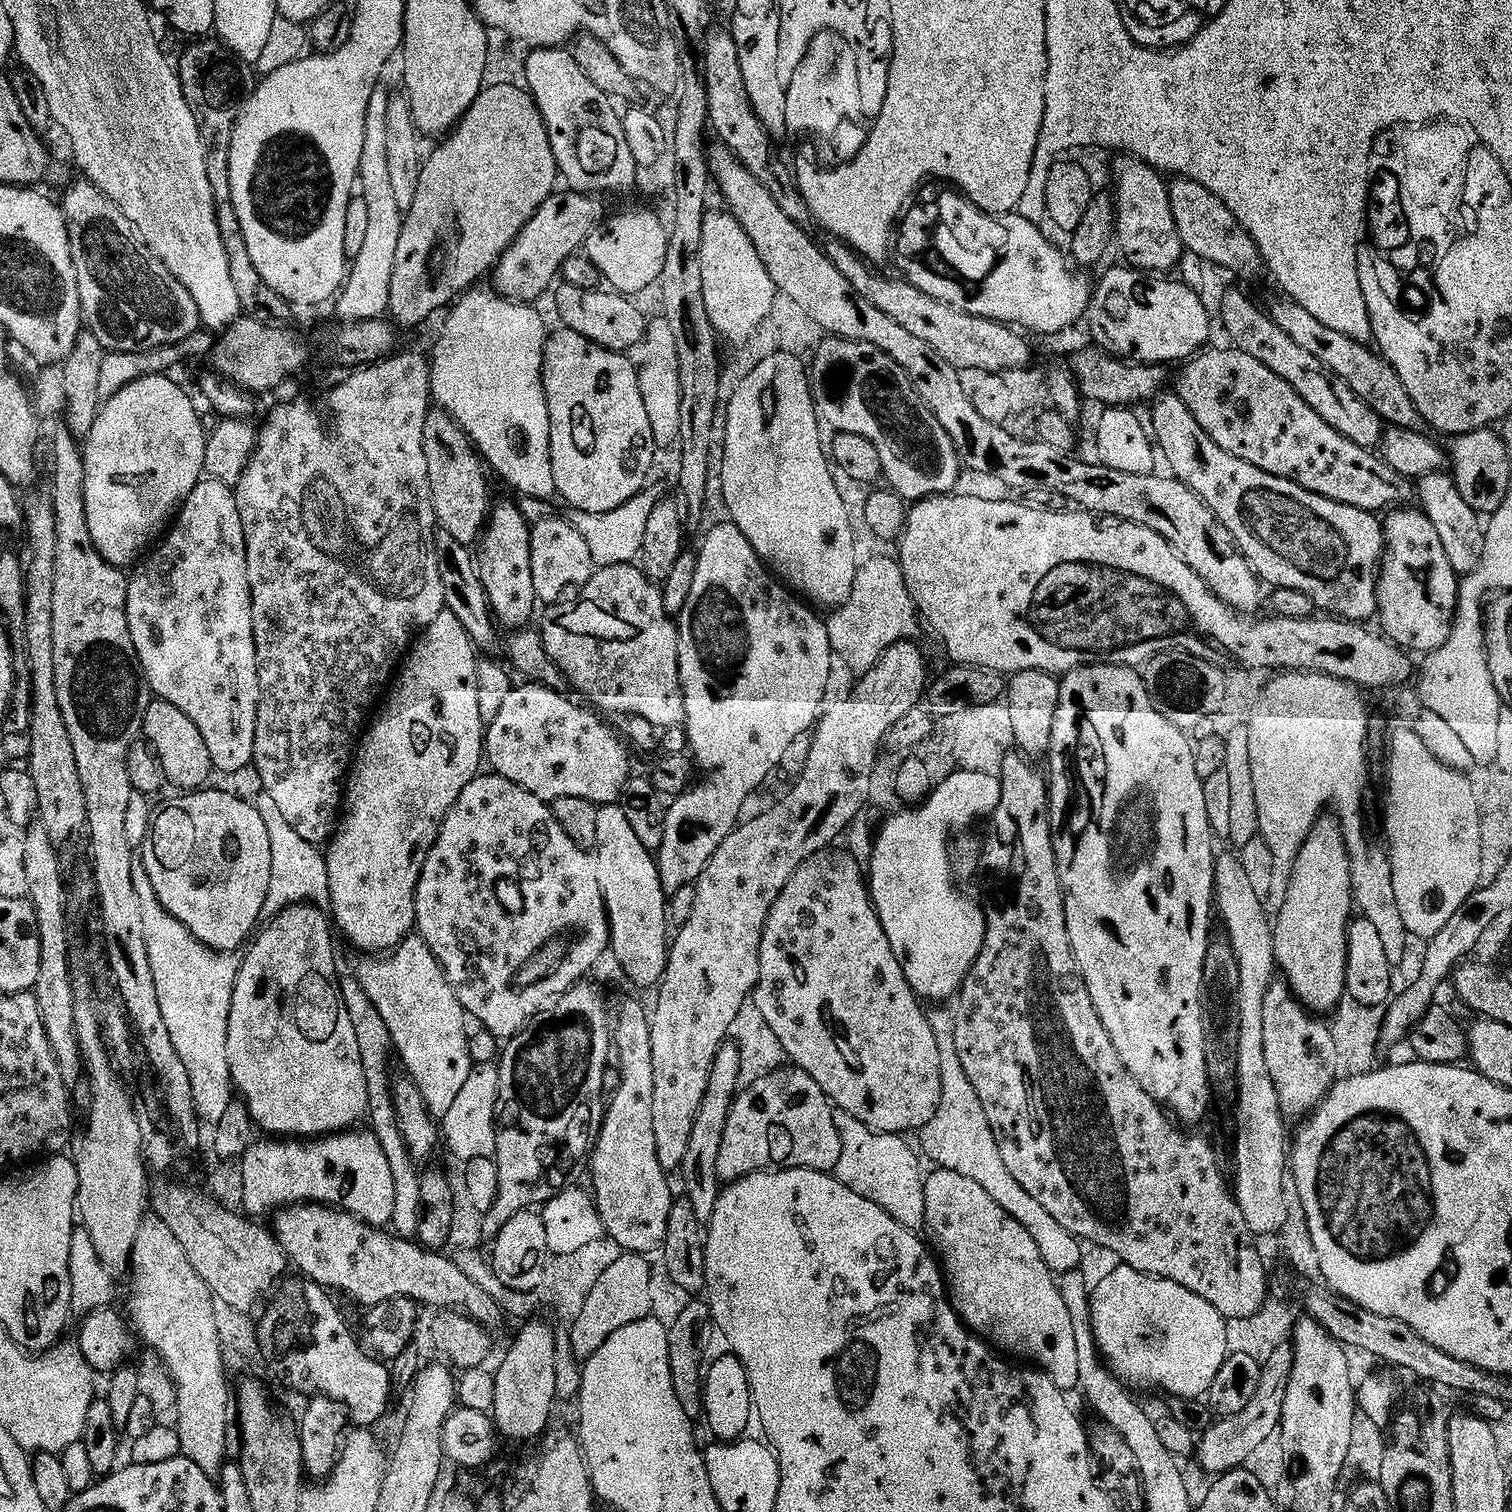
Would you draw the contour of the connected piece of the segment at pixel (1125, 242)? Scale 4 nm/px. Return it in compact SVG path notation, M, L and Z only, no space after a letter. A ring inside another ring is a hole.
M1120 154L1115 159L1112 164L1112 172L1116 175L1115 243L1120 243L1120 252L1124 256L1144 256L1139 264L1141 269L1163 273L1163 268L1172 268L1179 262L1182 253L1178 226L1168 197L1168 184L1161 173L1137 156Z

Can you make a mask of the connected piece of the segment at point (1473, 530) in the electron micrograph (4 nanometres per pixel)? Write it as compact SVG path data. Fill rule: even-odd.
M1448 474L1423 476L1415 485L1414 496L1417 501L1420 499L1419 511L1424 512L1426 518L1430 518L1430 522L1434 522L1434 530L1438 530L1438 539L1442 541L1446 558L1450 558L1450 566L1456 571L1457 577L1461 578L1476 570L1478 562L1482 562L1486 528L1482 523L1481 513L1466 506L1462 494L1458 494L1455 479Z

